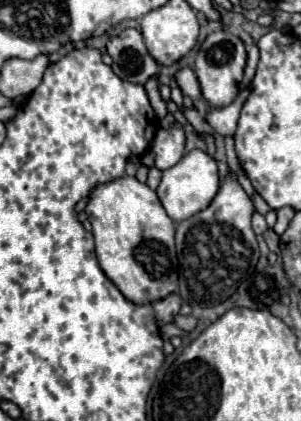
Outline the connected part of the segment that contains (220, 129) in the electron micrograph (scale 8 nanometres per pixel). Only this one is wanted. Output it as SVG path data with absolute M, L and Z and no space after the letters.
M249 86L239 92L239 96L235 98L233 104L229 104L227 108L213 108L207 114L207 122L217 130L217 134L223 134L223 136L235 134L237 120L239 120L239 112L241 112L243 102L247 100L247 94L251 94L251 88Z

